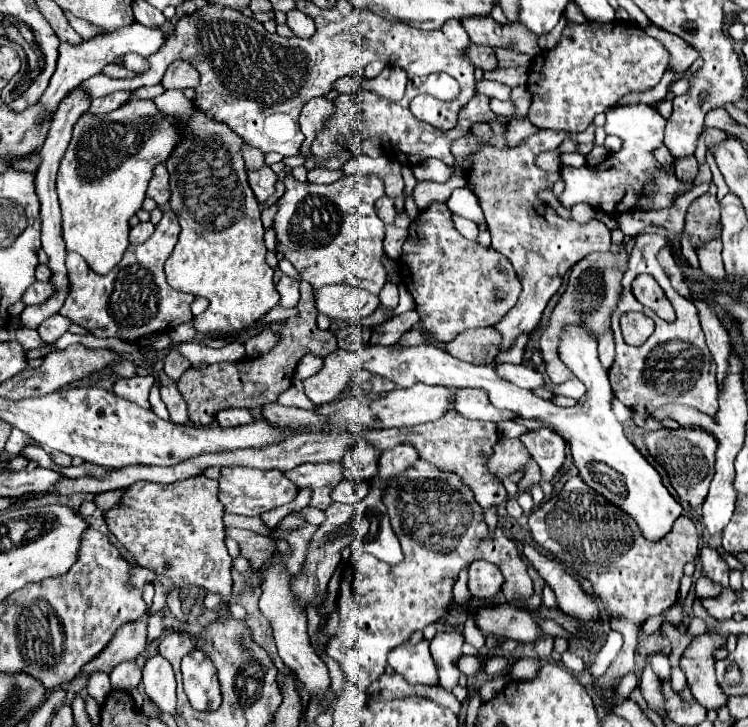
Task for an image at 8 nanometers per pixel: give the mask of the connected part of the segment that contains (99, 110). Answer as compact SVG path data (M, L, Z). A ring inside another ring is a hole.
M117 91L111 95L94 99L88 112L94 115L109 113L124 104L129 99L131 93L133 92Z

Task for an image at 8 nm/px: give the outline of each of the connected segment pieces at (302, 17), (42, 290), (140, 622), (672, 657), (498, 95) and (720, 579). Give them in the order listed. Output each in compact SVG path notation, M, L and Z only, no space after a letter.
M297 9L289 11L287 13L287 25L293 29L293 33L297 37L311 37L315 33L315 25L313 25L313 19Z
M35 281L21 297L21 301L25 305L39 305L43 303L47 297L51 295L51 285L49 283L41 283L41 281Z
M149 611L141 615L141 619L131 621L123 627L117 629L113 641L107 645L107 649L103 653L99 653L99 657L95 657L95 661L89 661L87 667L83 667L83 673L95 673L95 671L103 671L103 673L111 673L111 669L123 661L131 661L137 659L145 649L147 649L147 621L149 621Z
M663 623L661 625L661 633L665 633L665 637L671 641L671 653L669 653L669 663L671 667L679 667L679 657L683 655L683 651L687 649L687 645L691 643L689 633L681 633L673 623Z
M479 79L475 85L475 91L487 97L495 97L499 101L509 101L513 87L507 87L505 83L497 83L497 81L489 81L489 79Z
M703 547L703 551L701 551L699 557L701 557L703 571L707 573L707 577L709 577L711 581L717 581L717 583L721 583L723 587L727 587L727 585L729 585L729 573L731 573L731 569L729 569L727 561L717 553L717 549Z

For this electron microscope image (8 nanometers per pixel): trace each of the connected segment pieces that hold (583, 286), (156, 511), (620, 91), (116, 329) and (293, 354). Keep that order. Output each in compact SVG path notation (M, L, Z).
M621 243L617 253L613 253L613 251L589 253L571 269L567 289L565 289L563 297L559 299L557 307L553 309L549 323L543 327L541 337L539 337L539 351L545 361L545 373L551 379L551 383L565 383L565 381L573 379L573 373L559 359L559 351L557 351L565 325L579 325L585 331L589 331L595 339L599 339L603 333L611 331L611 313L615 311L615 307L619 305L619 299L621 299L621 291L623 291L621 279L627 269L627 263L629 263L629 253L627 253L625 243Z
M197 475L197 477L191 477L191 479L185 479L185 481L175 481L175 483L169 483L169 485L161 485L161 483L153 483L153 481L137 481L135 485L131 485L123 497L123 503L121 507L117 509L111 509L107 513L107 527L109 531L117 537L117 541L133 555L133 557L179 557L179 587L183 583L187 585L201 585L205 591L209 593L221 593L225 603L231 599L231 555L227 551L227 545L225 545L225 525L223 525L223 505L219 503L217 499L217 481L213 479L207 479L205 475Z
M571 23L563 29L559 43L537 55L529 71L529 91L533 103L527 119L539 129L567 133L585 131L597 113L613 107L627 93L653 89L667 71L671 55L633 23Z
M171 209L163 211L163 219L155 227L155 233L141 245L129 245L123 253L123 261L107 275L99 277L91 273L89 265L77 253L67 255L67 271L71 275L71 293L59 311L71 317L77 325L89 329L95 337L117 337L125 341L137 341L149 333L167 333L181 323L193 319L191 305L195 295L173 289L163 271L163 263L171 255L181 227Z
M301 281L301 299L295 307L299 313L297 317L275 321L275 329L279 329L279 345L275 345L269 353L259 357L245 357L235 363L215 363L207 365L205 369L187 369L179 379L179 391L183 393L189 405L189 419L195 425L211 425L217 411L227 407L261 407L269 401L277 401L277 397L291 387L295 367L305 353L315 353L319 357L327 357L337 349L337 339L329 331L317 329L317 313L315 313L315 299L313 287L307 281Z

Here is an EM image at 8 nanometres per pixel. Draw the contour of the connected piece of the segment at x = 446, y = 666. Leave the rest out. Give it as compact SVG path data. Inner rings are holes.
M457 632L437 633L430 642L430 652L439 671L439 685L445 691L453 691L459 683L458 658L462 655L464 637Z

